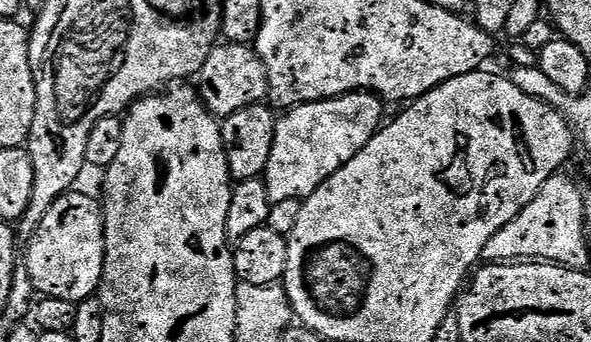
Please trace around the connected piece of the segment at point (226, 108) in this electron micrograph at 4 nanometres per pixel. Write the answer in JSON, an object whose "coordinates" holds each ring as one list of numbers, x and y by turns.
{"coordinates":[[218,43,216,48,207,54,207,62,203,62,203,70,195,77,197,95,205,108,218,118,235,114,235,110,243,110,243,106,262,103,269,95,267,70,259,58,256,47,248,44]]}

